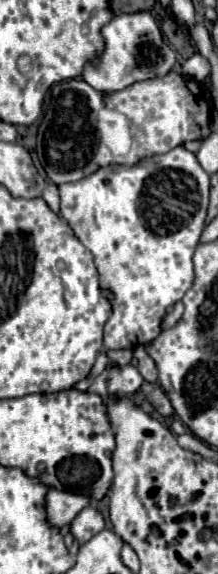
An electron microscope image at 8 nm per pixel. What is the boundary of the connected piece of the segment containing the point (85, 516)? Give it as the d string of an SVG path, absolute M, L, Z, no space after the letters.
M85 507L71 523L71 533L79 543L87 543L93 535L105 529L103 513L95 507Z

